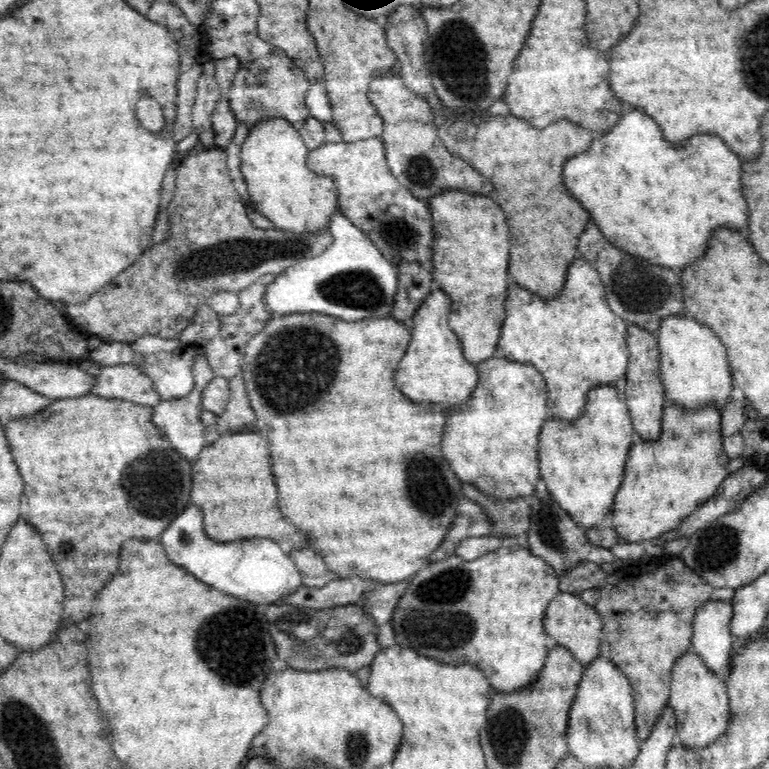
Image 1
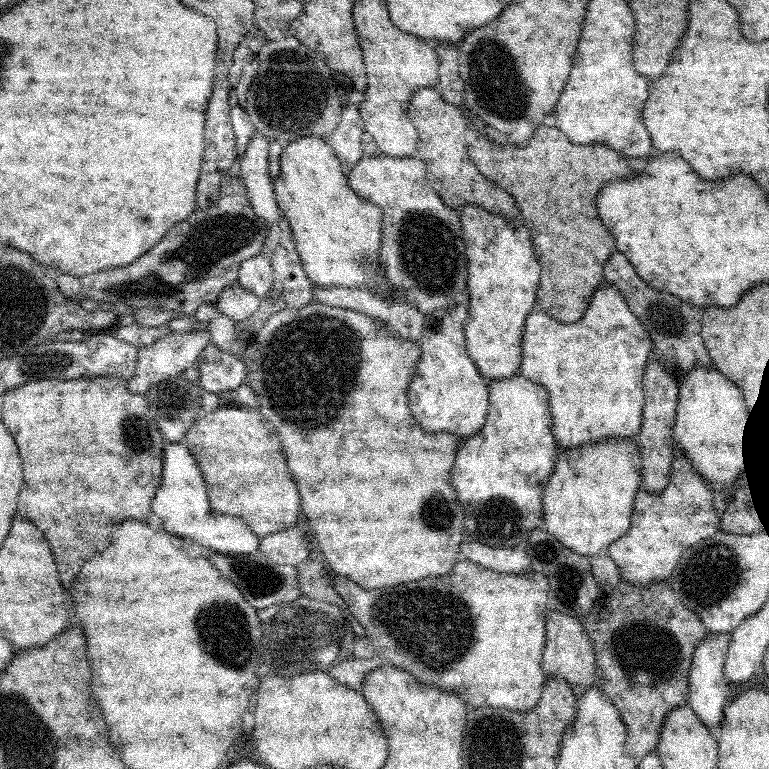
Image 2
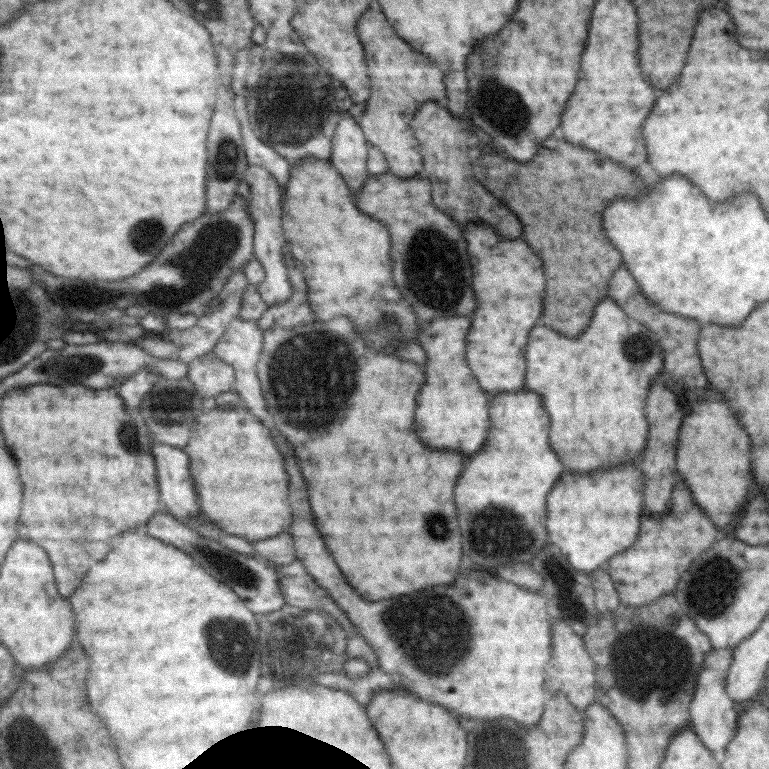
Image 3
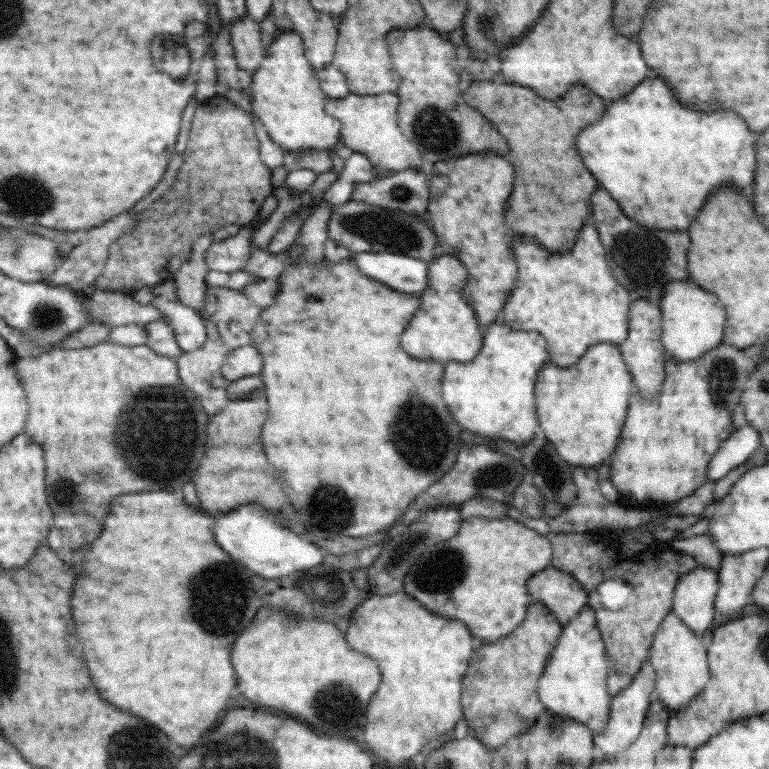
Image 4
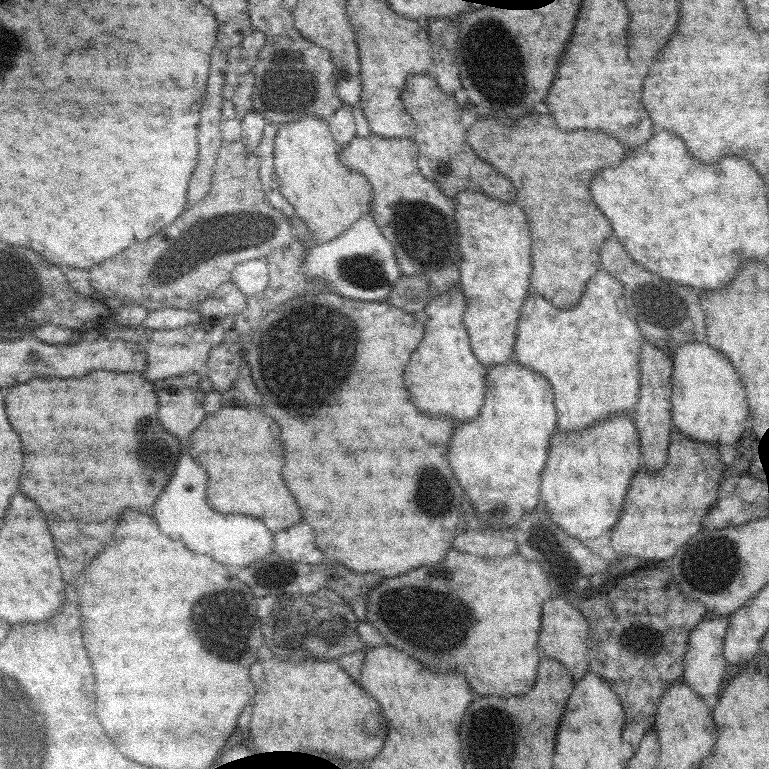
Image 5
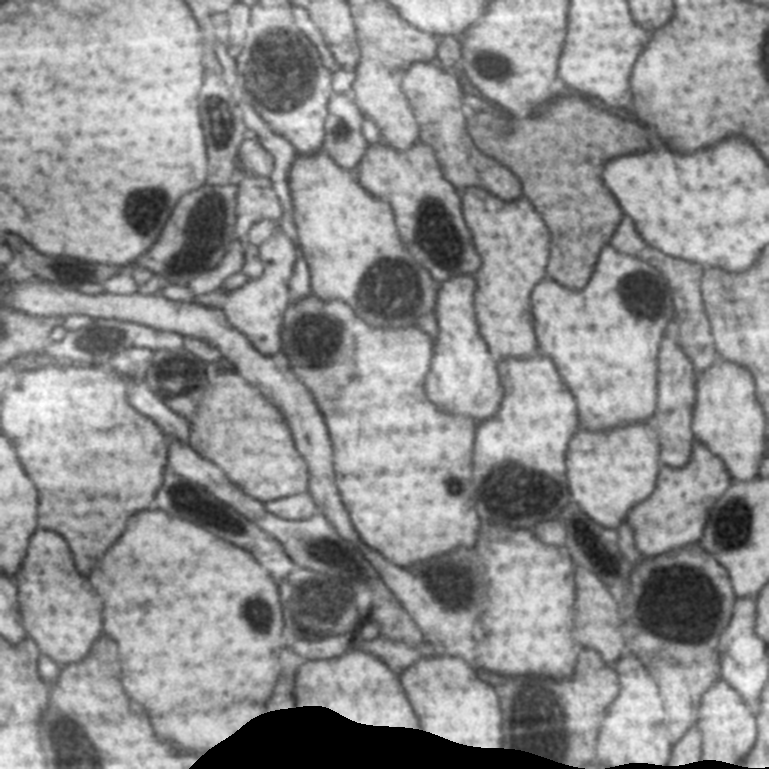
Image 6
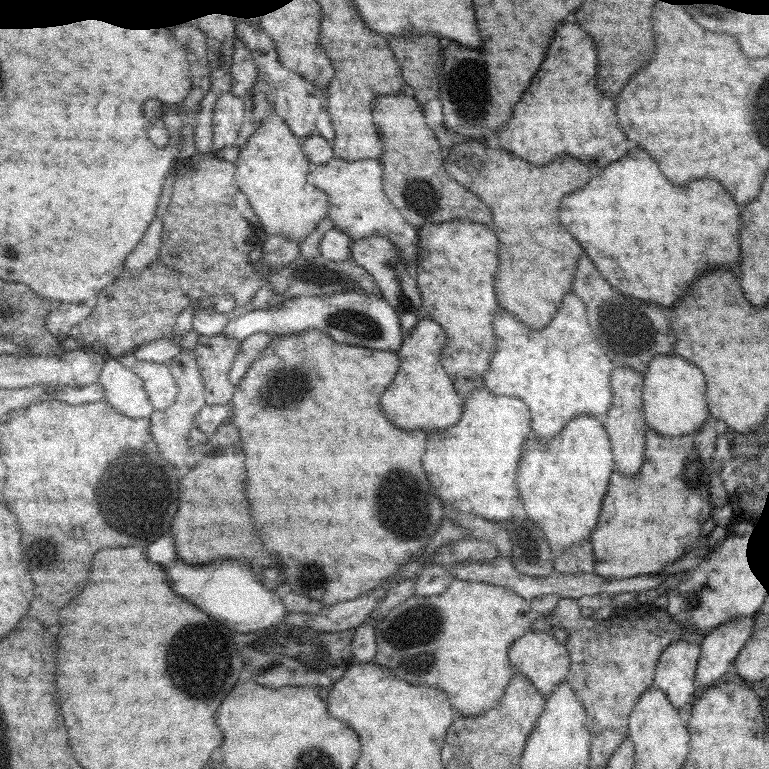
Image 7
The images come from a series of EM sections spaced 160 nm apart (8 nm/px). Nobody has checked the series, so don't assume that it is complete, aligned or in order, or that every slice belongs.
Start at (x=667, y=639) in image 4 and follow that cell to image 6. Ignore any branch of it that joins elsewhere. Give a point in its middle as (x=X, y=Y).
(x=728, y=731)

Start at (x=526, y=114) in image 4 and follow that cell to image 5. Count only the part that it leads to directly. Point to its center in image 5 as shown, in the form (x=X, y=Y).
(x=552, y=170)

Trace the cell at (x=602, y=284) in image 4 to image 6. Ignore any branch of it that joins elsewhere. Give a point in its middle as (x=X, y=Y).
(x=605, y=338)

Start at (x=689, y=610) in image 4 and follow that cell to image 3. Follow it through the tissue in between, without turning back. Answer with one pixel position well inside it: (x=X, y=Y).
(x=713, y=714)

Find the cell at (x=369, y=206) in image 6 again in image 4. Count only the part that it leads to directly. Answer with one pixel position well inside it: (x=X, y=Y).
(x=286, y=94)

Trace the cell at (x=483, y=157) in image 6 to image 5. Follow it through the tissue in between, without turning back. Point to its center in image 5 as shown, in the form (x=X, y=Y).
(x=444, y=156)

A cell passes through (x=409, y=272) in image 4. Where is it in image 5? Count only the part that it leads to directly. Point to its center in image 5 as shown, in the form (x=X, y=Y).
(x=361, y=264)

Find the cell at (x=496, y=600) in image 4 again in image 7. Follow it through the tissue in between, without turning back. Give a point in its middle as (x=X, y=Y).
(x=461, y=642)

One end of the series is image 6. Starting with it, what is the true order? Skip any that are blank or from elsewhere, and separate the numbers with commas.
6, 3, 2, 5, 1, 7, 4

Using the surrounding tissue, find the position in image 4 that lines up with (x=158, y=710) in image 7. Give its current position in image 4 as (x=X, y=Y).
(x=180, y=657)

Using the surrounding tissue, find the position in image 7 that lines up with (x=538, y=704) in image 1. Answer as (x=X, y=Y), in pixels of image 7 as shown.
(x=500, y=751)

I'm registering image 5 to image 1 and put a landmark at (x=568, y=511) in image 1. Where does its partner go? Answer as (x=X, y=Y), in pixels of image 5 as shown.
(x=566, y=506)

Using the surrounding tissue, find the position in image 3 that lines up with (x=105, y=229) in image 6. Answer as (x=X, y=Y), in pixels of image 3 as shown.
(x=108, y=260)

